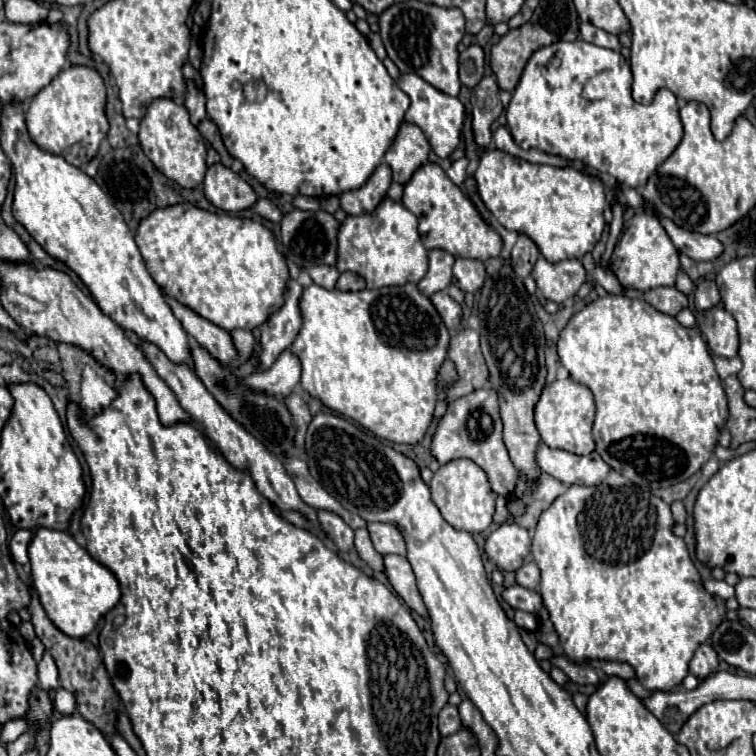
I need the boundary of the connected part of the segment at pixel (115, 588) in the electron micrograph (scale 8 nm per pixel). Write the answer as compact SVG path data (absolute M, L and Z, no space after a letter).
M35 528L27 548L33 588L51 622L71 638L83 638L119 602L121 588L109 568L93 560L65 530Z

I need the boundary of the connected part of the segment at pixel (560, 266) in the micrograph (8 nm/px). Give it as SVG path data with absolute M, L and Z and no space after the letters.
M543 256L537 260L531 276L543 296L555 304L563 304L567 298L575 296L581 284L587 280L581 260L549 262Z

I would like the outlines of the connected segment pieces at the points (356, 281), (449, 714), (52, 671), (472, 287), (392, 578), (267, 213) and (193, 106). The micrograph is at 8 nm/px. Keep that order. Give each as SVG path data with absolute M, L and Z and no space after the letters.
M343 272L339 276L337 288L339 290L363 290L365 288L365 280L361 276L357 276L355 272Z
M445 706L439 712L439 732L441 736L451 736L453 732L457 732L461 728L461 720L459 720L459 712L455 706Z
M43 656L37 670L39 670L39 684L43 690L57 690L59 688L59 672L57 672L57 664L51 656Z
M455 258L453 284L463 292L477 292L485 280L485 266L481 260Z
M385 556L385 574L395 592L405 600L405 604L427 618L427 610L423 606L409 562L403 556Z
M259 198L253 208L255 208L255 212L257 212L259 216L263 216L263 218L267 218L267 220L271 220L271 222L281 222L281 218L283 218L281 210L279 210L271 200L267 200L267 198Z
M187 82L187 98L185 98L185 106L189 108L191 114L191 122L197 126L205 116L205 94L201 88L195 86L195 82Z

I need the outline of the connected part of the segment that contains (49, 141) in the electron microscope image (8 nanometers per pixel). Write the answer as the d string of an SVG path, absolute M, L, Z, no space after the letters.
M69 66L33 96L27 110L27 130L43 150L59 154L69 164L85 170L109 130L105 102L107 94L99 72L89 66Z

